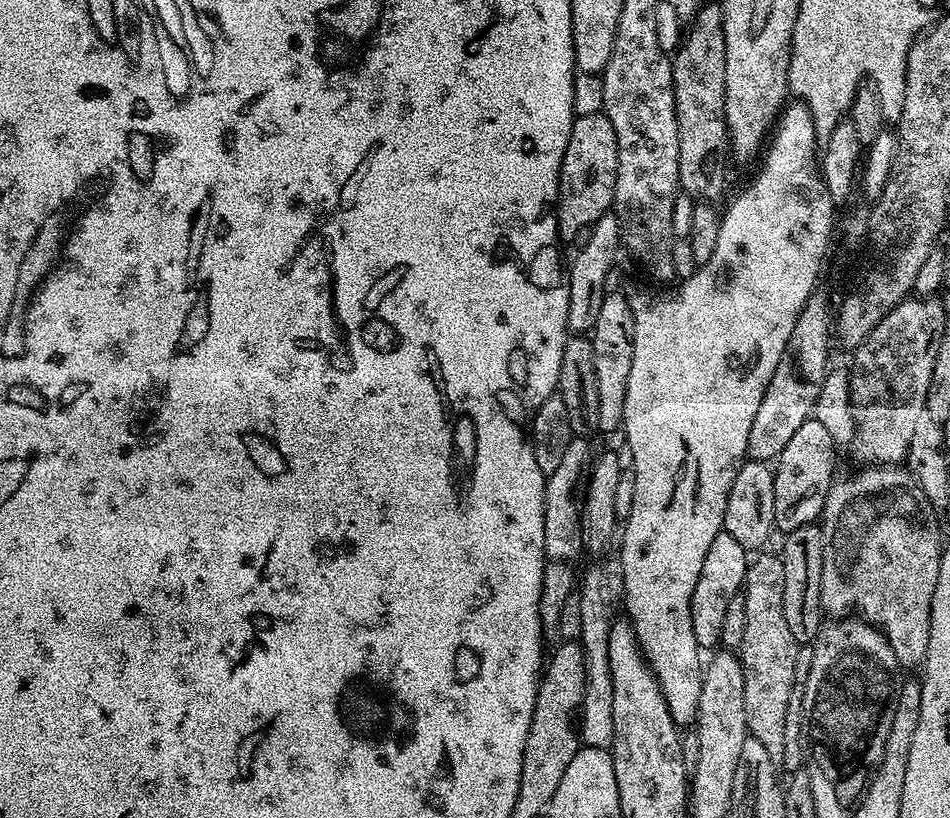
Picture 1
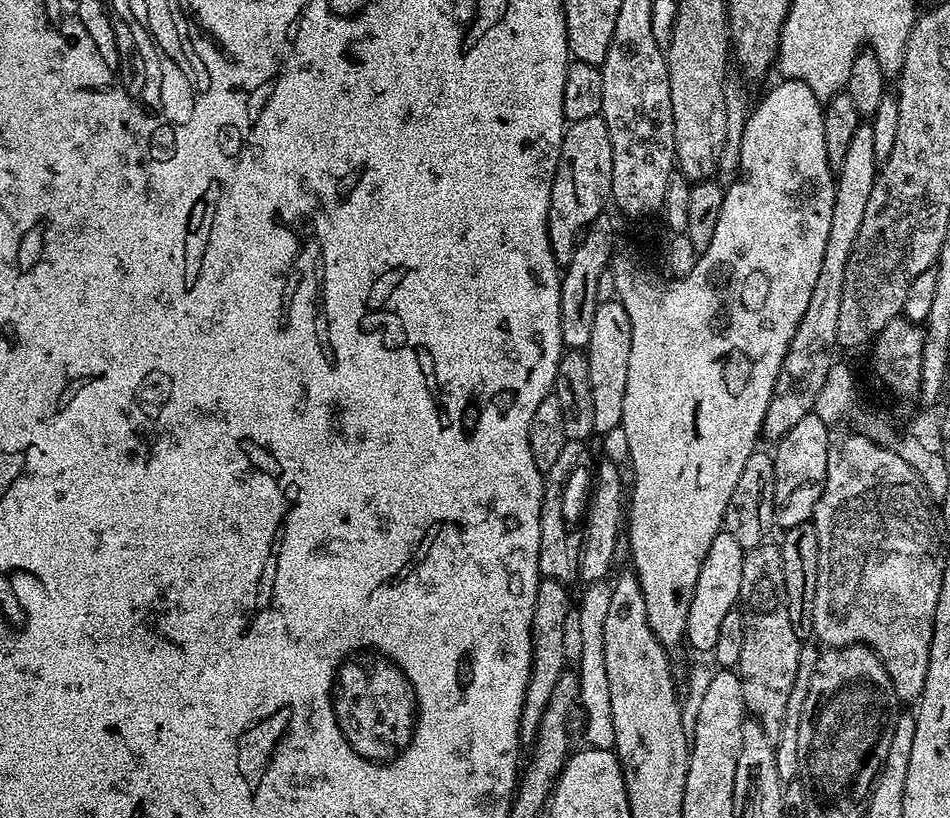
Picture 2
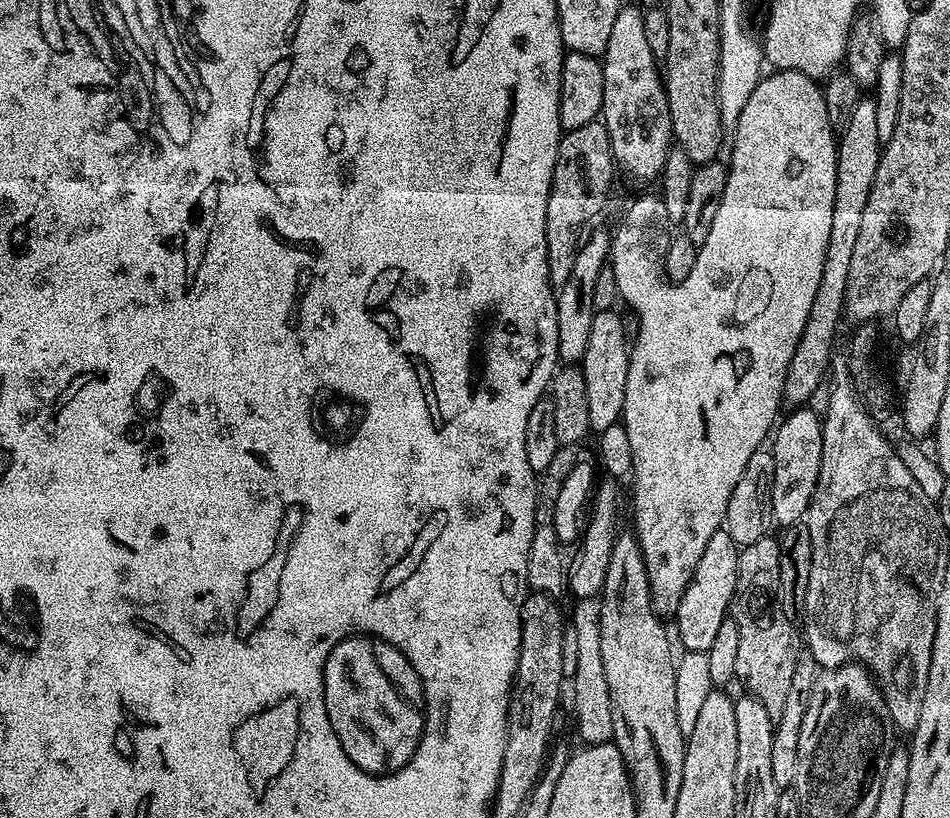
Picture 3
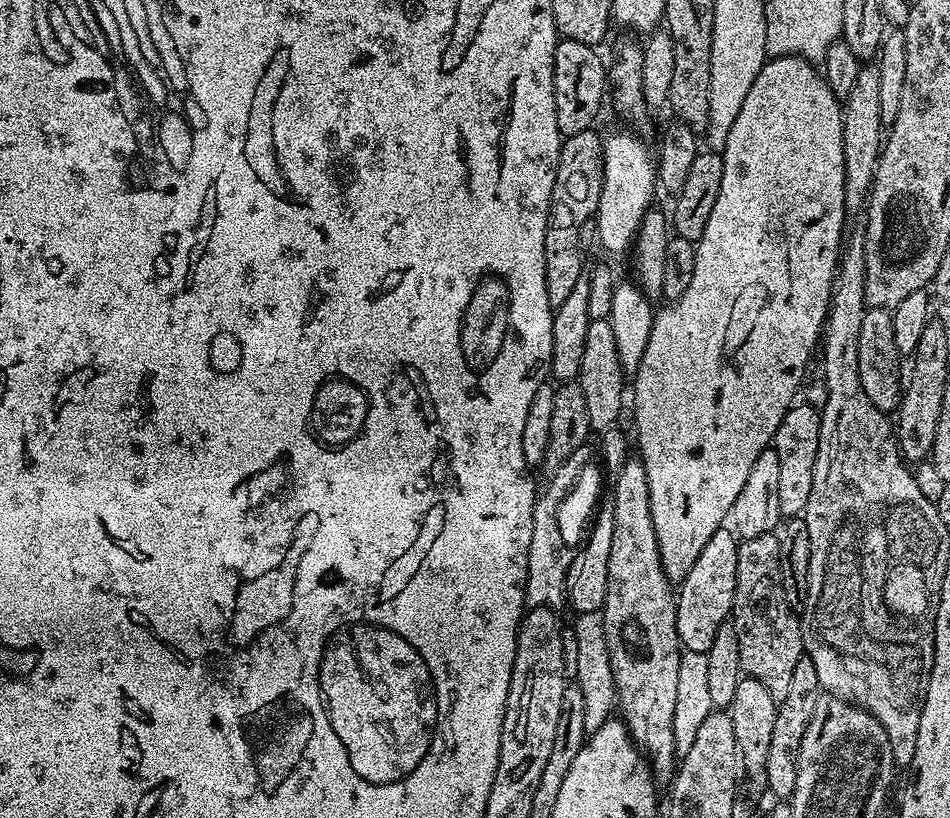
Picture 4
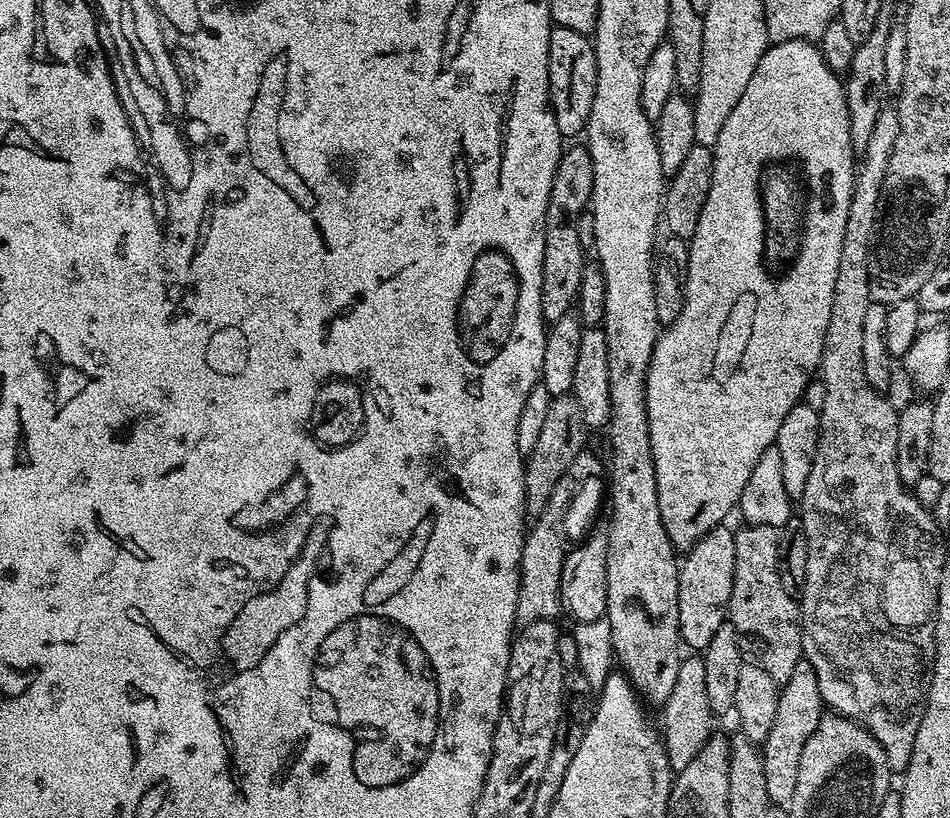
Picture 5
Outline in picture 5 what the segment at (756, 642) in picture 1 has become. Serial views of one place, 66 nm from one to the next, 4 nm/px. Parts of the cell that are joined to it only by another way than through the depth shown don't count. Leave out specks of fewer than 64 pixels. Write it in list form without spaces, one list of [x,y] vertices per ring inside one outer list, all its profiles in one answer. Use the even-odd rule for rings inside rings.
[[[744,524],[735,529],[736,545],[734,546],[734,586],[730,590],[727,619],[740,631],[741,637],[757,640],[760,643],[758,663],[770,678],[774,678],[777,686],[786,682],[798,666],[804,654],[804,635],[800,629],[800,609],[797,601],[782,586],[780,577],[780,538],[781,533],[774,526],[758,526]]]

